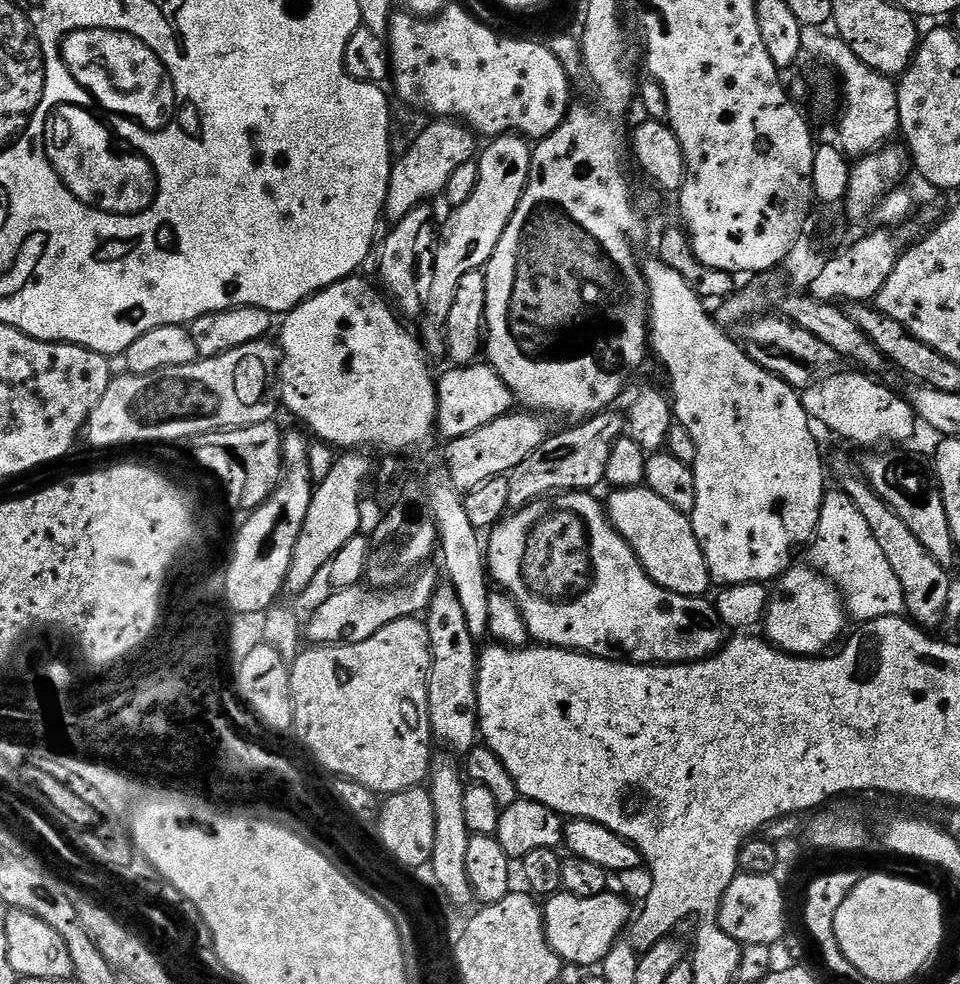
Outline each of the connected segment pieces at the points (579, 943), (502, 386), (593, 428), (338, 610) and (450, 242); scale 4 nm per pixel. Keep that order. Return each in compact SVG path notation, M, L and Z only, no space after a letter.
M561 890L555 896L549 896L543 901L544 933L554 954L558 954L565 965L577 964L580 968L588 968L591 964L596 966L606 958L617 940L625 935L630 924L628 906L630 906L629 901L616 890L594 894L594 898L578 898L574 894Z
M473 362L449 367L449 372L439 373L436 382L436 428L445 441L457 440L474 430L482 430L490 422L508 415L514 408L510 386L487 362Z
M616 410L597 412L572 428L557 434L549 435L548 441L526 462L522 462L513 472L507 475L510 482L509 509L524 508L533 500L547 497L552 493L562 492L586 492L596 490L599 484L605 483L604 471L606 470L606 458L610 456L610 450L626 432L626 420Z
M420 570L403 584L389 587L387 590L377 590L375 587L357 586L355 588L338 588L326 602L318 606L306 620L306 640L309 645L319 646L321 644L353 644L354 642L366 642L366 638L374 638L378 630L390 626L395 620L410 620L427 613L428 604L434 598L438 587L438 579L432 572Z
M519 134L497 136L487 141L488 149L478 156L478 186L474 194L462 202L462 206L452 208L444 220L440 245L432 260L432 281L426 284L426 303L423 305L422 343L429 357L443 357L446 352L446 332L450 318L450 306L454 306L454 293L458 282L467 272L481 271L494 254L494 246L506 234L510 218L526 190L526 182L532 165L532 148L529 141Z

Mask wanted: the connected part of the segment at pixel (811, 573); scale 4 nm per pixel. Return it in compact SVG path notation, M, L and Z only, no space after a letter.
M789 567L775 581L768 598L768 608L762 621L763 635L773 648L788 652L791 656L819 656L827 653L836 639L845 635L846 609L836 585L827 576L821 576L815 568Z

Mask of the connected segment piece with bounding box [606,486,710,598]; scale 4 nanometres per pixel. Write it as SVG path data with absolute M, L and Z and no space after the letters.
M617 488L609 491L606 499L608 521L616 527L616 532L634 550L646 574L658 586L683 596L707 597L708 563L700 540L694 534L692 521L685 513L674 510L670 502L658 498L647 488Z

